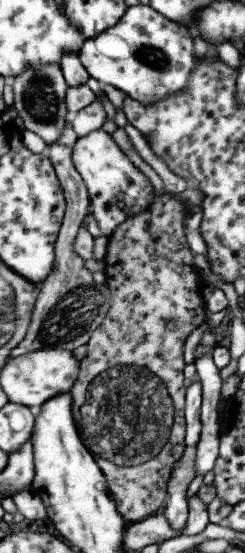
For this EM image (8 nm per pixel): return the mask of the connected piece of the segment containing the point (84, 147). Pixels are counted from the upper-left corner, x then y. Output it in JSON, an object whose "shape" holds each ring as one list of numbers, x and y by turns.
{"shape":[[102,128,79,137,74,142,71,158,86,184,90,212,105,236,111,236,123,221,146,210,158,195,150,180,130,162,112,135]]}

